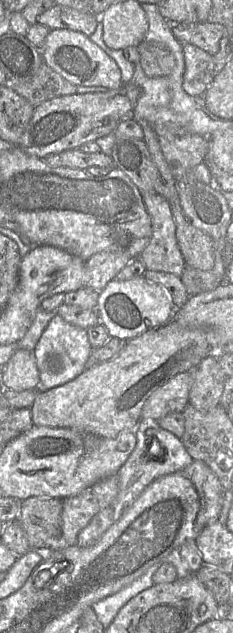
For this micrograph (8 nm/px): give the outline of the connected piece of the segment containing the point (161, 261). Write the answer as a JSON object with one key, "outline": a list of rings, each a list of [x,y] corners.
{"outline":[[[141,193],[152,222],[152,236],[139,259],[147,270],[181,276],[187,267],[176,239],[169,202],[160,194]]]}

